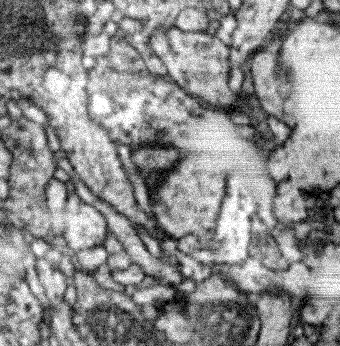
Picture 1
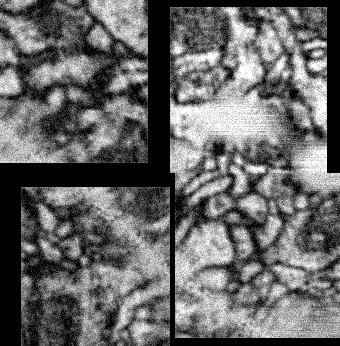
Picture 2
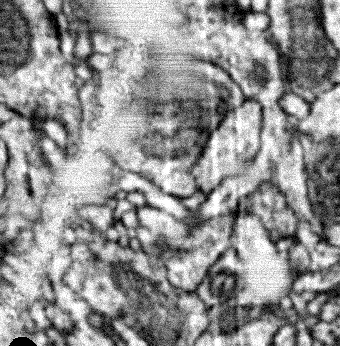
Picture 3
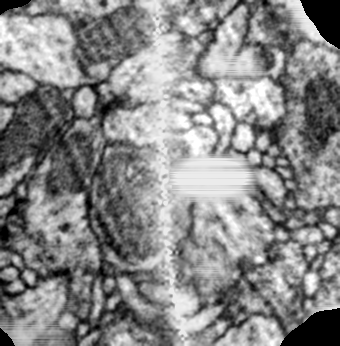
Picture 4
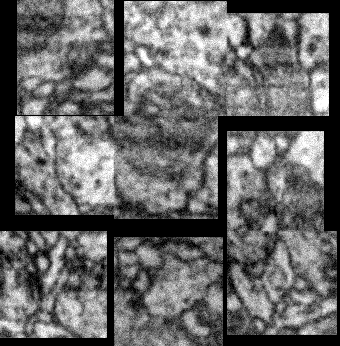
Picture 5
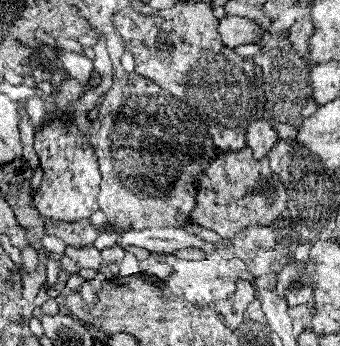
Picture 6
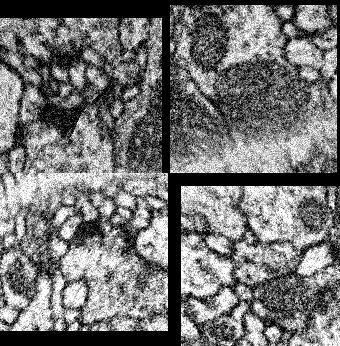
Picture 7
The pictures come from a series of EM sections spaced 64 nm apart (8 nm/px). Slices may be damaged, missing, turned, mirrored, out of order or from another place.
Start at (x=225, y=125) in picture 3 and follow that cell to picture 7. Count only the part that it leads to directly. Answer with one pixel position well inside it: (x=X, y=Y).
(x=280, y=202)

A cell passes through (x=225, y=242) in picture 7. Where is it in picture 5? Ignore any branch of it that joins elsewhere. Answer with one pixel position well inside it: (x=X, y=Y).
(x=182, y=249)

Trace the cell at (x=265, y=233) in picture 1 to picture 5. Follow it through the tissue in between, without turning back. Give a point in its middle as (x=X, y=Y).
(x=249, y=235)

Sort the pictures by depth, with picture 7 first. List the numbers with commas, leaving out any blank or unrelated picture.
7, 6, 5, 4, 3, 2, 1

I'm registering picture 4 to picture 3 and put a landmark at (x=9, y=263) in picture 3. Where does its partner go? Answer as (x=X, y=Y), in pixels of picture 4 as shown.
(x=313, y=263)

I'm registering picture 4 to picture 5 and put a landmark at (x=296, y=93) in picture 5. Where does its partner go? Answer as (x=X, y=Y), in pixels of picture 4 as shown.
(x=32, y=110)

